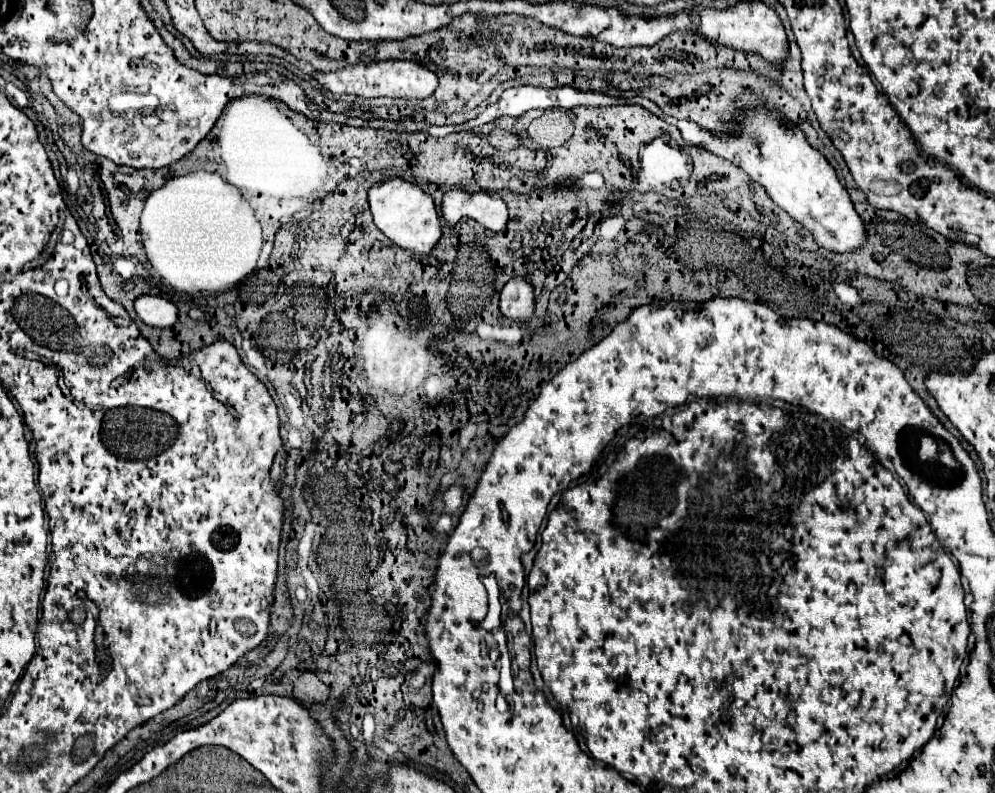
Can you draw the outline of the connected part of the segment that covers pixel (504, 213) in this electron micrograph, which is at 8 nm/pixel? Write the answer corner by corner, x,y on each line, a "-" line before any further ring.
472,191
474,199
474,221
484,225
486,229
498,233
506,227
508,221
508,209
506,203
500,197
492,197
484,191

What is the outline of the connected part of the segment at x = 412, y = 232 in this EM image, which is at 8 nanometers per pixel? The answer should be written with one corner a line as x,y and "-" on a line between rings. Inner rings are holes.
398,177
384,179
378,185
368,189
368,203
370,203
370,211
376,227
402,249
410,249
414,253
430,253
438,243
442,235
440,216
435,209
432,197
424,193
418,185

